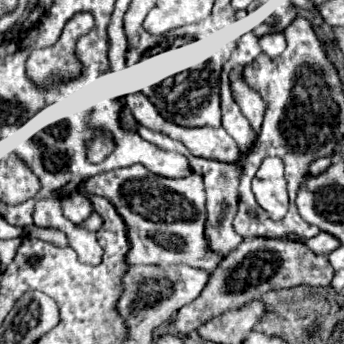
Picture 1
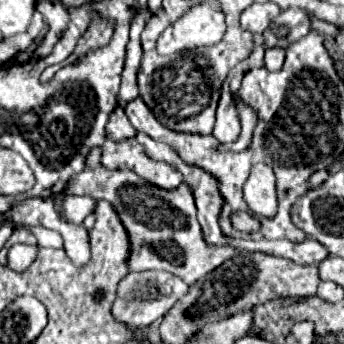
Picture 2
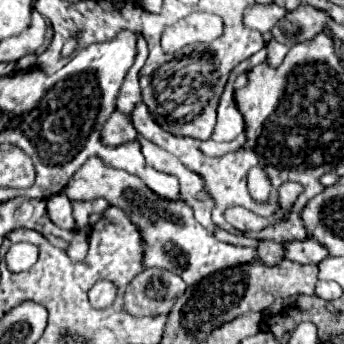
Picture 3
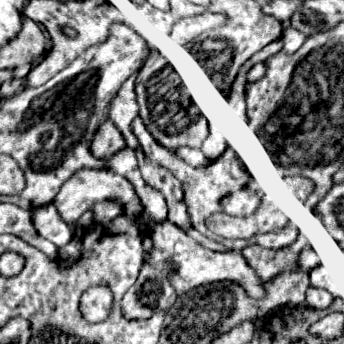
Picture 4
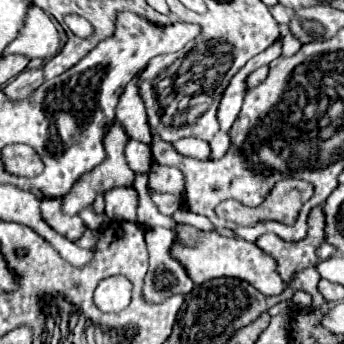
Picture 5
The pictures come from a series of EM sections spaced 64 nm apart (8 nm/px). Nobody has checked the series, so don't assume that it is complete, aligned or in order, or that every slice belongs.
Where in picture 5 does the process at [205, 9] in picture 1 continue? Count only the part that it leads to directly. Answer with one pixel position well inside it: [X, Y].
[64, 120]

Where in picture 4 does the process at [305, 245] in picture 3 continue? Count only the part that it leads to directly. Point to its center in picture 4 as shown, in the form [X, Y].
[309, 260]

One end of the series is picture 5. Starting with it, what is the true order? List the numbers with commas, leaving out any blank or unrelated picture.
5, 4, 3, 2, 1

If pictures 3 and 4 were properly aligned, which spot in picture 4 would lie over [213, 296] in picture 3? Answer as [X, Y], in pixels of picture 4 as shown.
[202, 305]

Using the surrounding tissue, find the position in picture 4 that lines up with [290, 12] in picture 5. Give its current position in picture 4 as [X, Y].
[301, 3]

